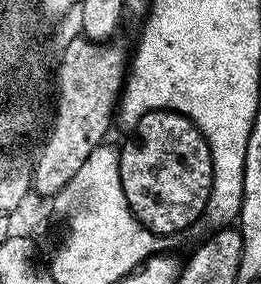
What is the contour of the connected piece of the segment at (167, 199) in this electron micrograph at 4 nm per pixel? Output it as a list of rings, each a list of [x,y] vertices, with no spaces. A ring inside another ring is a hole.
[[[172,108],[166,110],[150,110],[138,123],[134,126],[134,138],[130,138],[126,142],[126,147],[121,147],[121,154],[119,156],[120,166],[120,181],[123,185],[124,195],[127,196],[127,204],[129,204],[131,211],[154,234],[159,235],[175,235],[189,231],[189,226],[199,221],[202,213],[206,210],[206,205],[210,199],[210,191],[214,189],[216,183],[212,176],[212,156],[208,144],[204,140],[202,133],[194,127],[194,122],[191,118],[185,118],[183,114],[177,114]]]

